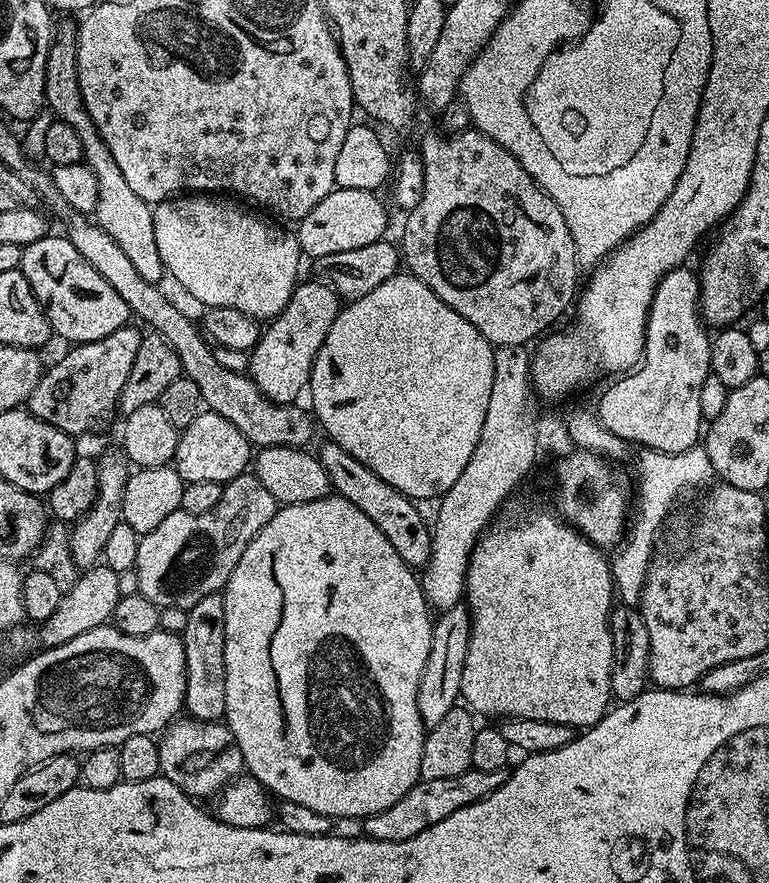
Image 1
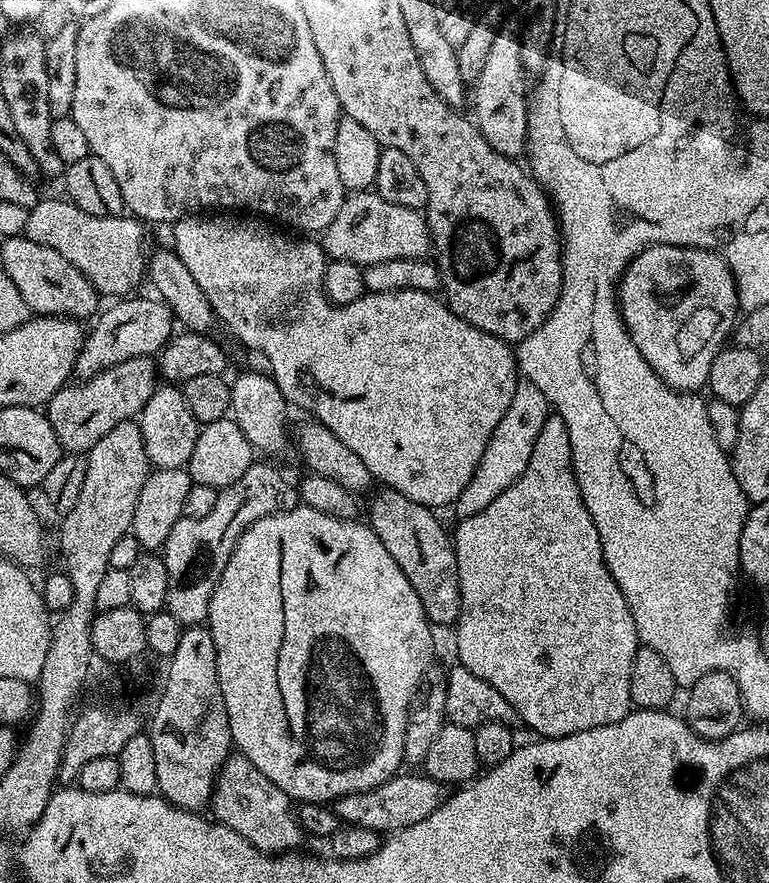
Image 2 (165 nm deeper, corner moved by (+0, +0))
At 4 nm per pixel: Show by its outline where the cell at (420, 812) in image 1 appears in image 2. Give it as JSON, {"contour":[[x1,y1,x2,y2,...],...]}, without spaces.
{"contour":[[426,774,404,775,391,776,377,788,338,798,334,802,336,816,345,825,365,827,366,830,376,831,379,834,395,834,406,826,415,826,417,822,422,822,422,818,430,818,430,814,434,814,434,810,438,810,438,806,442,806,445,802,445,785]]}

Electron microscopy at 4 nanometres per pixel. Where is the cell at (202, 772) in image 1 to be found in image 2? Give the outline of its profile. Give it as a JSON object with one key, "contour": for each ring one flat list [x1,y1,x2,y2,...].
{"contour":[[239,754,229,755,220,767,216,786,212,790,211,808,211,815,217,824,225,824,242,834,242,838,249,840,260,852,283,854,299,849,300,839,306,836,291,798,278,790,278,786,274,786,274,782,270,782,270,778,266,778,258,766,254,766,254,762]]}

